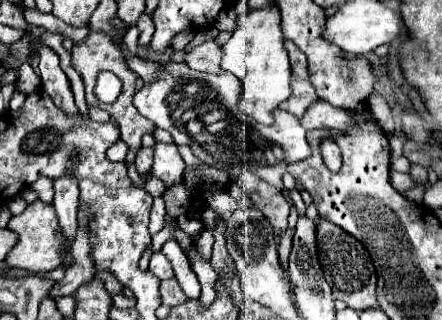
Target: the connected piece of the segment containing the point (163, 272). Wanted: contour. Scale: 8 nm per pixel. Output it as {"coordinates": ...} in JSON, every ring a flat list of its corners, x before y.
{"coordinates":[[155,252,151,262,149,262,149,270,159,278,159,280,167,280,167,278,173,278,173,268,169,264,169,260,161,254,161,252]]}

